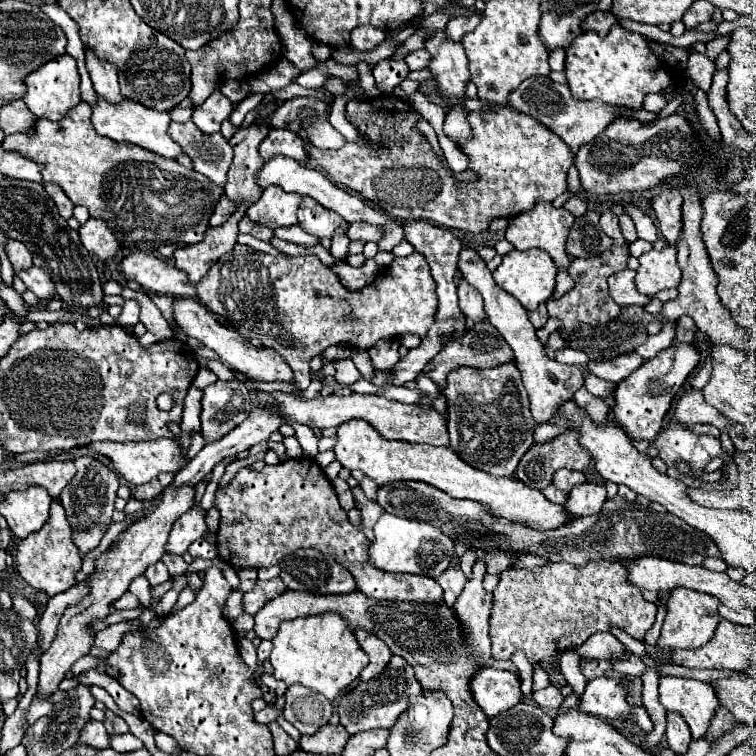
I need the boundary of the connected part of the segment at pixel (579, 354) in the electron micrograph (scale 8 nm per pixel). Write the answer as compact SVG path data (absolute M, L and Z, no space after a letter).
M561 349L555 353L555 361L561 361L561 363L575 363L575 365L587 365L589 357L587 353L583 351L577 351L577 349Z

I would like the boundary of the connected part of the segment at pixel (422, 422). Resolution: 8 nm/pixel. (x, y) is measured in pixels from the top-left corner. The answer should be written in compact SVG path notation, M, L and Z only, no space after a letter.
M273 393L273 397L279 401L279 407L271 407L275 409L281 417L289 415L293 417L297 423L303 425L317 425L317 427L339 427L345 421L351 419L363 419L369 425L373 425L377 429L377 433L389 441L407 441L407 443L415 443L415 445L443 445L449 447L449 435L447 435L447 417L437 413L433 407L421 407L421 405L407 405L407 403L399 403L399 401L389 401L385 397L379 395L349 395L349 397L337 397L337 395L329 395L329 397L317 397L313 401L305 401L287 393Z

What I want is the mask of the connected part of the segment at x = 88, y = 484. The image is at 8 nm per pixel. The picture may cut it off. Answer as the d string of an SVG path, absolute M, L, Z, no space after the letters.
M79 457L73 463L77 467L77 473L73 481L67 485L67 489L63 489L63 493L59 495L59 503L63 505L67 521L71 525L71 531L73 531L71 539L77 545L81 557L85 559L85 555L99 545L107 527L111 525L113 503L117 499L117 489L119 489L119 477L113 469L105 467L103 463L91 457Z

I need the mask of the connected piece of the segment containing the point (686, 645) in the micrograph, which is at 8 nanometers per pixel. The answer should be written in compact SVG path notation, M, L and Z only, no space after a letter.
M677 589L675 593L671 593L671 597L667 599L667 615L663 621L661 637L657 639L657 647L667 649L667 651L703 647L707 641L711 641L715 627L721 621L717 613L717 605L719 603L715 601L715 597L705 595L705 593L695 593L691 589Z

